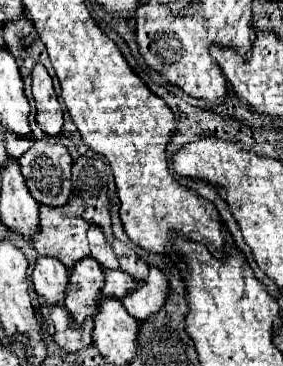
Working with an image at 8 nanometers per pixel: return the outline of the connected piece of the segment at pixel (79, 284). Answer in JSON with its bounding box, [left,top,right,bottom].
[64,258,104,324]

